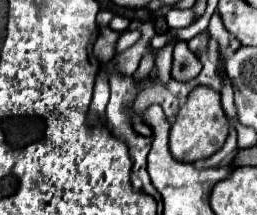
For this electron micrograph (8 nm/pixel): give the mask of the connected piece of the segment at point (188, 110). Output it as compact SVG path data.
M198 86L190 92L186 104L178 110L176 122L170 128L170 150L176 160L196 162L218 152L228 136L228 118L220 106L220 94L208 86Z

